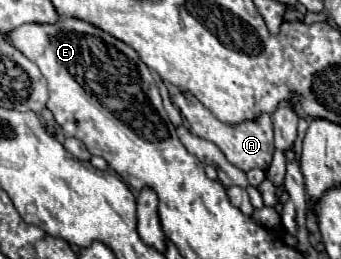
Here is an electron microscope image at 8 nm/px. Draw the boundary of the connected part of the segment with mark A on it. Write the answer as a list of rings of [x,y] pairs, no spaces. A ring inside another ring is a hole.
[[[177,93],[173,97],[173,103],[177,105],[177,109],[181,111],[181,115],[185,117],[185,121],[189,123],[191,133],[195,133],[197,137],[203,137],[207,141],[213,141],[223,155],[229,159],[229,163],[233,163],[235,167],[249,171],[253,167],[259,167],[263,171],[269,169],[271,159],[273,159],[273,123],[269,115],[261,115],[259,123],[257,121],[245,121],[241,125],[225,125],[221,123],[207,107],[203,107],[197,99],[185,99],[183,93]]]

